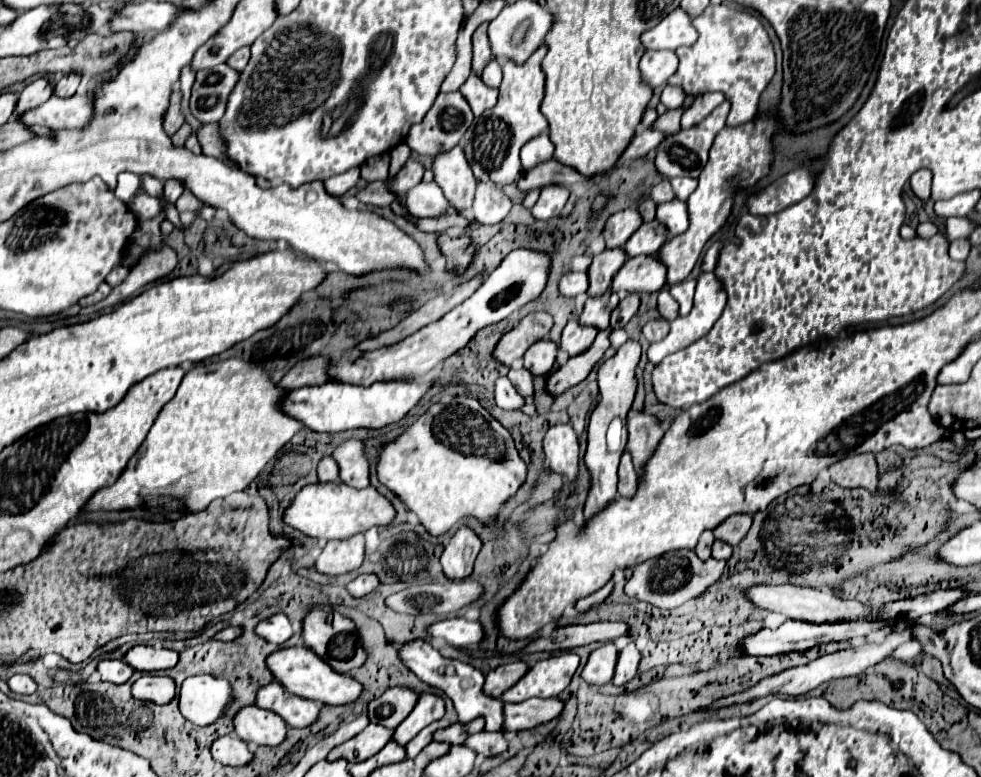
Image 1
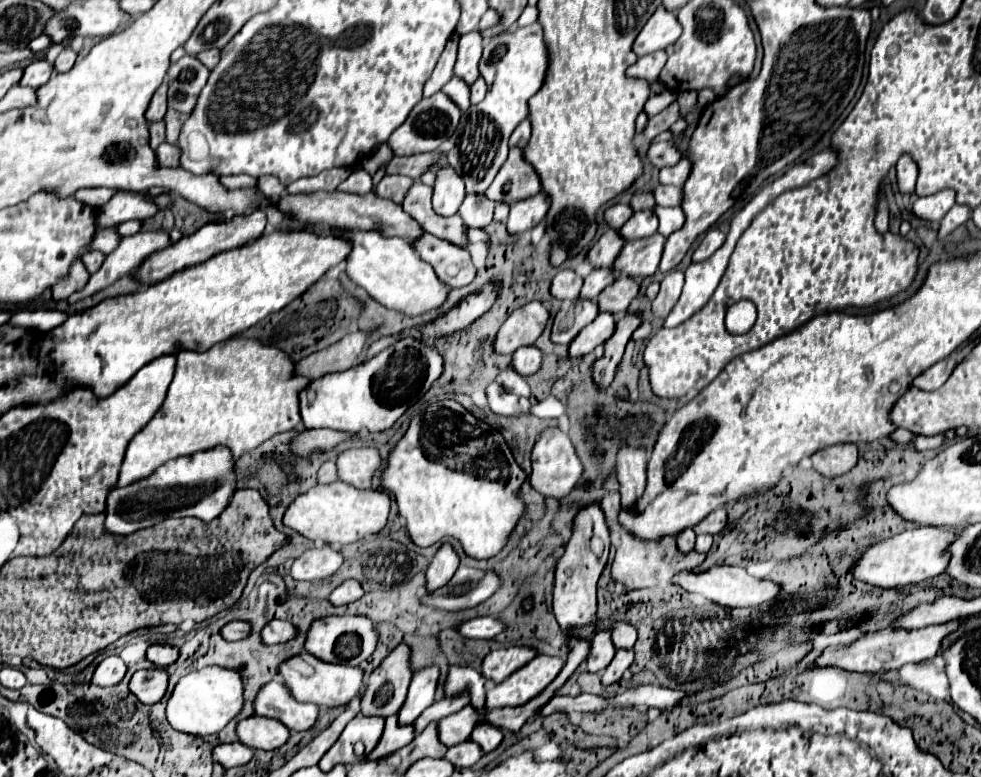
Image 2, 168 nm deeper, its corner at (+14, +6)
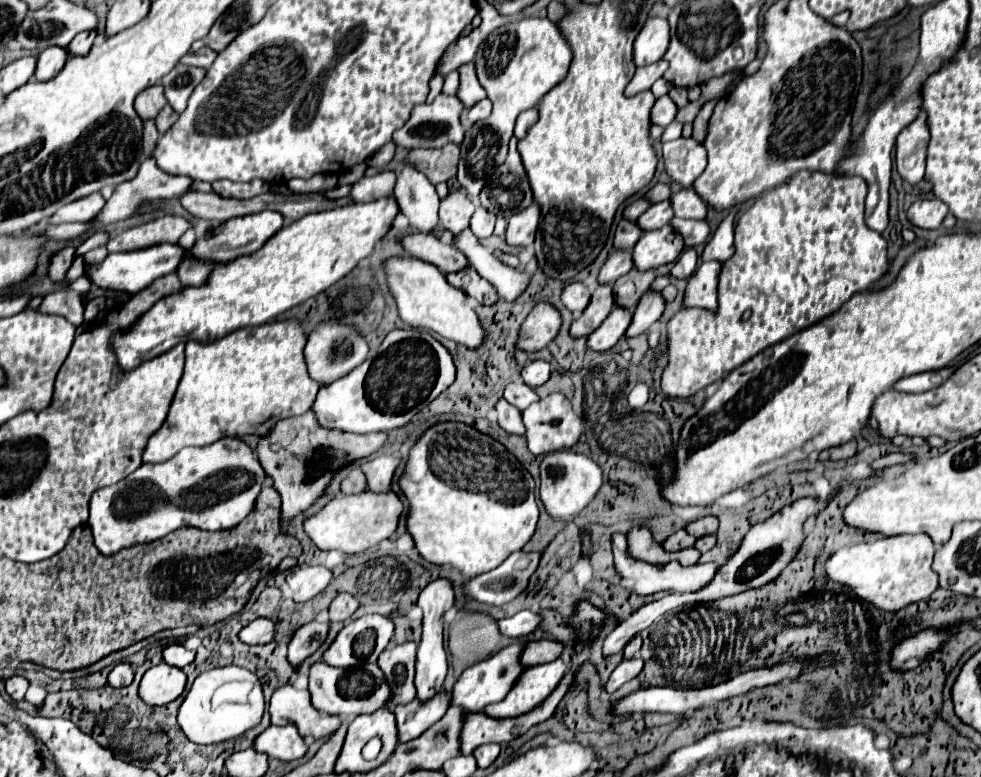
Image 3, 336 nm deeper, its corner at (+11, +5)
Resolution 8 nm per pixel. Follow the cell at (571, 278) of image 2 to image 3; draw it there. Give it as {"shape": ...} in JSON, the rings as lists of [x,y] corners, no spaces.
{"shape":[[[570,282],[562,290],[562,302],[572,314],[582,314],[590,302],[590,290],[582,282]]]}

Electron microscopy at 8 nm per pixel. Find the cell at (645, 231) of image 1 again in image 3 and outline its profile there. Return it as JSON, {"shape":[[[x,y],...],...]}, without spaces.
{"shape":[[[664,200],[664,202],[652,204],[652,206],[636,220],[636,224],[638,224],[644,232],[648,232],[648,230],[658,230],[658,228],[666,226],[666,224],[672,220],[672,216],[674,216],[672,206],[670,206],[668,200]]]}

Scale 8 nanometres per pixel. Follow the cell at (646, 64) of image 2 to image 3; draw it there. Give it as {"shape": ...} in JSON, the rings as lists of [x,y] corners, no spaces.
{"shape":[[[658,60],[656,64],[648,64],[644,68],[638,68],[634,78],[630,80],[630,84],[626,86],[626,96],[634,96],[638,92],[644,92],[644,90],[650,90],[652,84],[664,76],[668,68],[668,62],[666,60]]]}

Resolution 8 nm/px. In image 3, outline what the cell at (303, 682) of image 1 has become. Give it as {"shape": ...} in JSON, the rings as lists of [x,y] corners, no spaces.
{"shape":[[[316,662],[310,666],[310,684],[308,692],[312,696],[312,704],[316,710],[326,714],[344,714],[358,716],[370,714],[382,708],[390,700],[390,688],[384,680],[384,674],[378,666],[356,666],[356,668],[334,668],[324,662]]]}

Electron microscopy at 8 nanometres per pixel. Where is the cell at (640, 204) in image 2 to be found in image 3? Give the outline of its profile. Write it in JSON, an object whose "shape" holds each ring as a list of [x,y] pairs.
{"shape":[[[658,182],[654,188],[650,188],[650,190],[644,194],[644,198],[646,198],[650,204],[656,204],[656,202],[668,200],[668,198],[670,198],[670,188],[668,188],[668,184]]]}

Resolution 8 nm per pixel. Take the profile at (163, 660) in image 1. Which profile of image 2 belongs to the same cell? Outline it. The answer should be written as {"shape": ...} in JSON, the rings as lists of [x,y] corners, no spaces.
{"shape":[[[157,643],[147,649],[147,659],[157,667],[169,667],[179,659],[179,647],[169,643]]]}

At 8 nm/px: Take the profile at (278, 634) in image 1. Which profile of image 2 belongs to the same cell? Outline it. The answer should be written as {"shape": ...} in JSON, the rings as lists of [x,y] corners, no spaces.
{"shape":[[[271,621],[261,631],[261,637],[263,637],[263,643],[267,643],[267,645],[287,643],[297,637],[297,627],[291,625],[289,621]]]}

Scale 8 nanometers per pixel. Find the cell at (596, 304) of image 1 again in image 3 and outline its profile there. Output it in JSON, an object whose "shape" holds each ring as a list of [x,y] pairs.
{"shape":[[[612,252],[598,274],[598,284],[614,284],[620,276],[628,274],[632,270],[632,266],[634,266],[634,262],[632,262],[630,252]]]}

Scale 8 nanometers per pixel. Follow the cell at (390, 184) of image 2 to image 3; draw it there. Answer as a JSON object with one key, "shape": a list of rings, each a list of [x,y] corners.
{"shape":[[[384,170],[376,176],[360,178],[354,184],[350,198],[356,200],[356,202],[372,202],[372,200],[378,200],[378,198],[388,198],[392,194],[394,186],[396,186],[396,172]]]}

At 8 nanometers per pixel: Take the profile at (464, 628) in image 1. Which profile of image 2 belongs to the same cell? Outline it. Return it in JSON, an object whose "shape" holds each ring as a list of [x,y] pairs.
{"shape":[[[477,617],[459,625],[459,633],[469,639],[493,639],[505,629],[507,625],[497,617]]]}

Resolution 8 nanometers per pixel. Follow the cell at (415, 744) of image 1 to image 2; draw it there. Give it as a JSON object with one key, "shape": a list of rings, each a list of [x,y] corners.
{"shape":[[[467,689],[461,691],[461,693],[457,693],[457,695],[453,695],[453,697],[443,697],[443,699],[435,701],[435,703],[433,703],[429,709],[425,709],[425,711],[419,715],[419,719],[415,721],[417,733],[421,733],[431,721],[439,721],[439,719],[443,719],[443,717],[447,717],[447,715],[451,715],[451,713],[461,711],[465,705],[469,705],[469,701],[471,701],[471,695],[469,695]]]}

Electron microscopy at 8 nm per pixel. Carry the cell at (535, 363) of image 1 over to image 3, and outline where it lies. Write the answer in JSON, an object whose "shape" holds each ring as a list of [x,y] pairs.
{"shape":[[[532,360],[522,368],[522,378],[528,386],[536,388],[550,378],[550,364],[546,360]]]}

